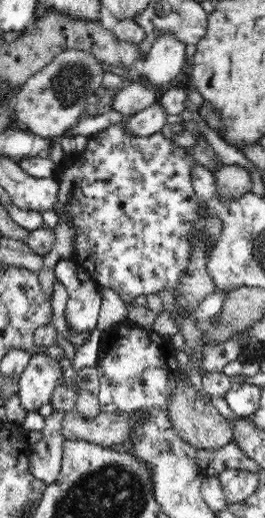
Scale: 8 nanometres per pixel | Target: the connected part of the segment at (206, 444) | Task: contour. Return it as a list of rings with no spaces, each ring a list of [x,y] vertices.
[[[180,380],[177,381],[177,387],[169,401],[168,410],[174,432],[198,451],[204,450],[207,452],[210,449],[222,448],[233,438],[229,420],[224,419],[219,414],[211,401],[204,400],[193,387],[182,383]]]

